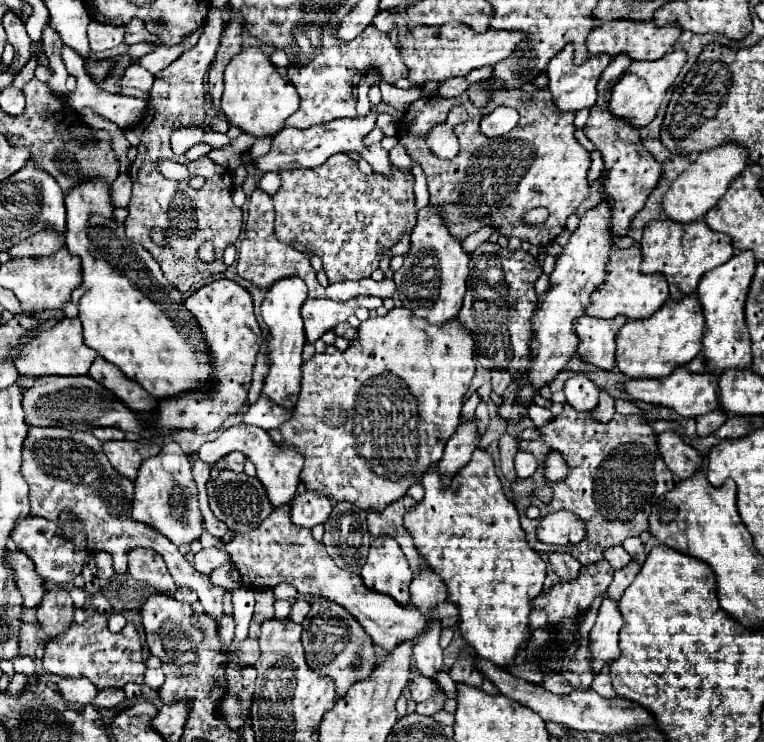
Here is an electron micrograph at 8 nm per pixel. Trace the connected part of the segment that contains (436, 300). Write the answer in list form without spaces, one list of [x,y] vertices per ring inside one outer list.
[[[427,204],[417,216],[417,226],[411,234],[411,248],[405,256],[405,264],[393,276],[397,290],[401,292],[399,298],[403,306],[411,308],[415,316],[425,318],[431,324],[443,324],[455,318],[467,290],[469,260],[471,254],[463,250],[461,240],[451,236],[447,230],[447,224],[443,220],[443,208]]]

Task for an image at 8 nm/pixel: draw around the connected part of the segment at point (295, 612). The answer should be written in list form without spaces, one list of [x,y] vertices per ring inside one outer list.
[[[295,600],[295,604],[291,606],[291,612],[289,612],[289,620],[301,624],[307,618],[307,612],[309,612],[309,602],[307,600]]]

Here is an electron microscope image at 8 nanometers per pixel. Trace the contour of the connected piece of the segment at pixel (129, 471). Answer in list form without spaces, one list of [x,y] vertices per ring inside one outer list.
[[[113,440],[103,444],[103,451],[111,460],[113,468],[119,474],[127,476],[129,480],[133,480],[137,476],[139,464],[145,458],[155,456],[159,450],[161,450],[159,444],[139,444],[139,442],[131,442],[131,440]]]

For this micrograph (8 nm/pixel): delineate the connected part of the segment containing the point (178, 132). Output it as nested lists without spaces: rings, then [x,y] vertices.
[[[181,126],[176,129],[170,138],[170,144],[175,154],[185,154],[191,146],[201,142],[204,131],[201,128],[186,128]]]

